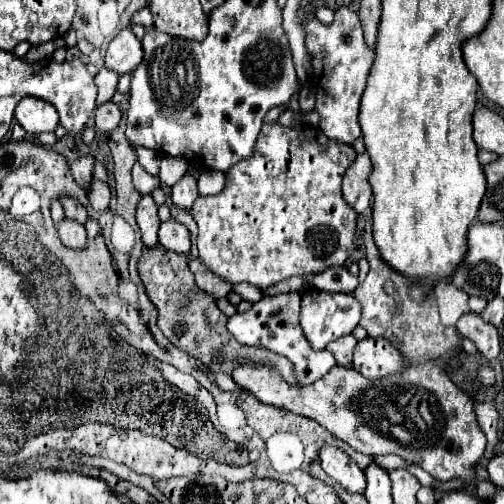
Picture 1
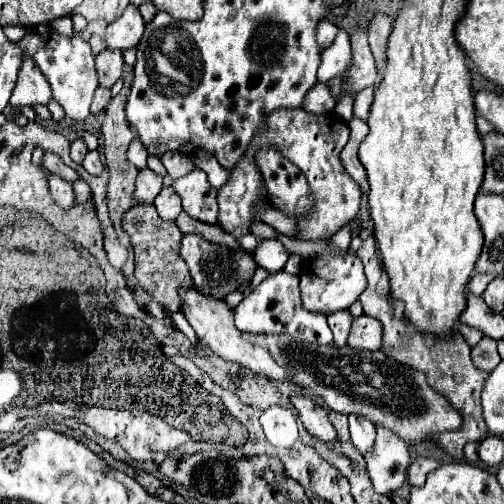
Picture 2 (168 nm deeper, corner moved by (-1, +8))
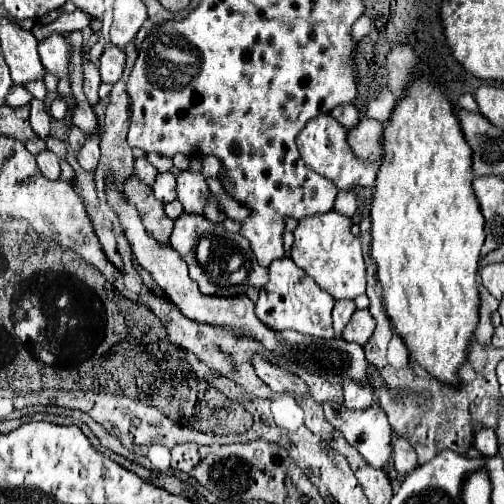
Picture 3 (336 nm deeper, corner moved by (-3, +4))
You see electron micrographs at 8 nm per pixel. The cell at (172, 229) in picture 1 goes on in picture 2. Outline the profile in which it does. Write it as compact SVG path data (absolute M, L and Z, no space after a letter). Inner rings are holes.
M164 186L160 190L160 194L154 200L154 206L156 206L160 218L164 218L164 220L176 220L176 216L182 212L180 196L174 192L172 186Z

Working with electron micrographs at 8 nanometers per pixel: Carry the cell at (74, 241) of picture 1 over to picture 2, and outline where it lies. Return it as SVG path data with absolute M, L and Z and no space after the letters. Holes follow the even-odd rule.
M50 174L48 178L48 184L50 184L50 192L52 192L52 198L58 206L62 208L70 208L74 204L74 190L72 190L72 184L66 182L64 178L56 176L56 174Z

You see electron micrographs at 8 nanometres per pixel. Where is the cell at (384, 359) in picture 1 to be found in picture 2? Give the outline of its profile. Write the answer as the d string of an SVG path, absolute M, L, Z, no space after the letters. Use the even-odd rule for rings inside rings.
M362 314L352 322L348 344L358 350L378 350L382 344L382 326L378 320Z

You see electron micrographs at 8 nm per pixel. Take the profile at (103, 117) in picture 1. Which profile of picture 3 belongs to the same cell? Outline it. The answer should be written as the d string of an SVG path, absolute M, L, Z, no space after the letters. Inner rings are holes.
M93 34L93 38L90 38L87 44L82 45L81 58L82 68L84 68L84 94L90 102L90 106L96 106L98 104L98 88L102 84L100 80L100 72L98 72L98 66L94 62L90 62L88 59L88 52L98 40L99 35Z

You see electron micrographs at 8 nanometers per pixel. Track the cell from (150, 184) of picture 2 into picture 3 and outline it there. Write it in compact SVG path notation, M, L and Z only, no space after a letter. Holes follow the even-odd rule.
M144 156L144 158L138 158L138 160L136 160L134 174L136 174L144 184L152 186L152 184L156 182L156 174L158 174L158 170L156 170L152 164L148 164L148 160L146 160L146 156Z

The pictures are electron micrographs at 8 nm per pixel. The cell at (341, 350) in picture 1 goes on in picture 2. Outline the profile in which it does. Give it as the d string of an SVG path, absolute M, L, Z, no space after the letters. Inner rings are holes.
M348 310L334 312L334 316L328 316L328 326L334 332L334 344L336 346L346 344L346 338L348 338L348 332L350 332L350 326L352 326L352 320L354 318L350 316Z

